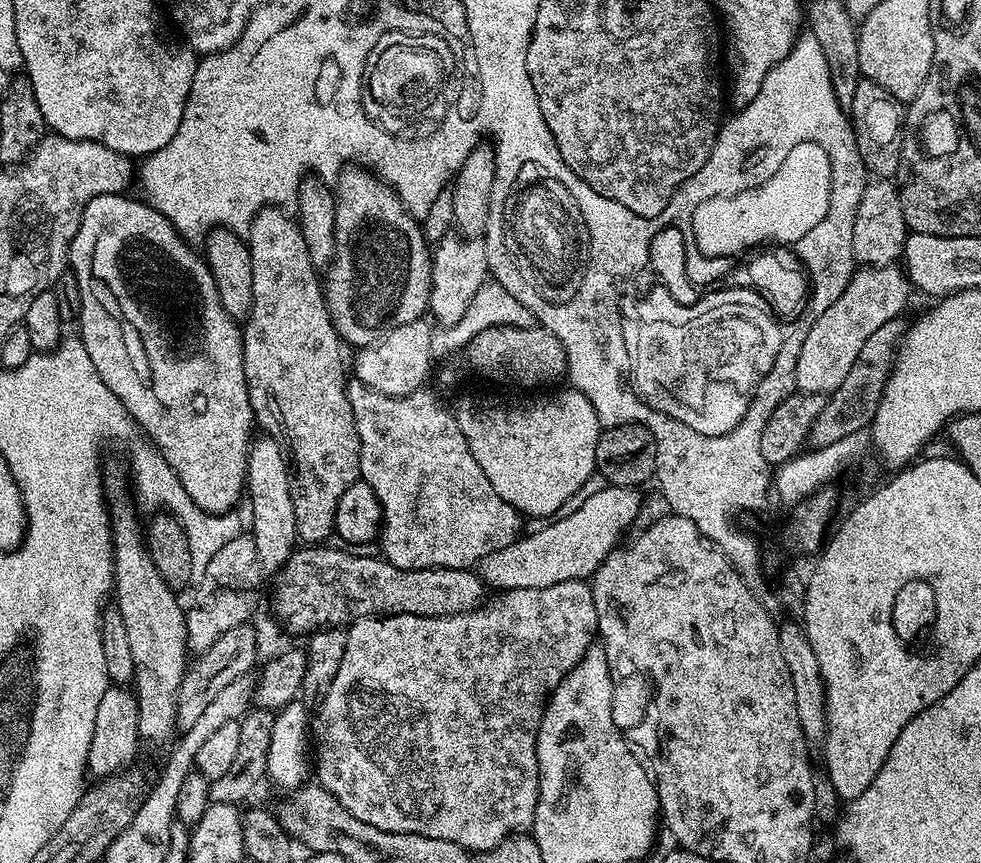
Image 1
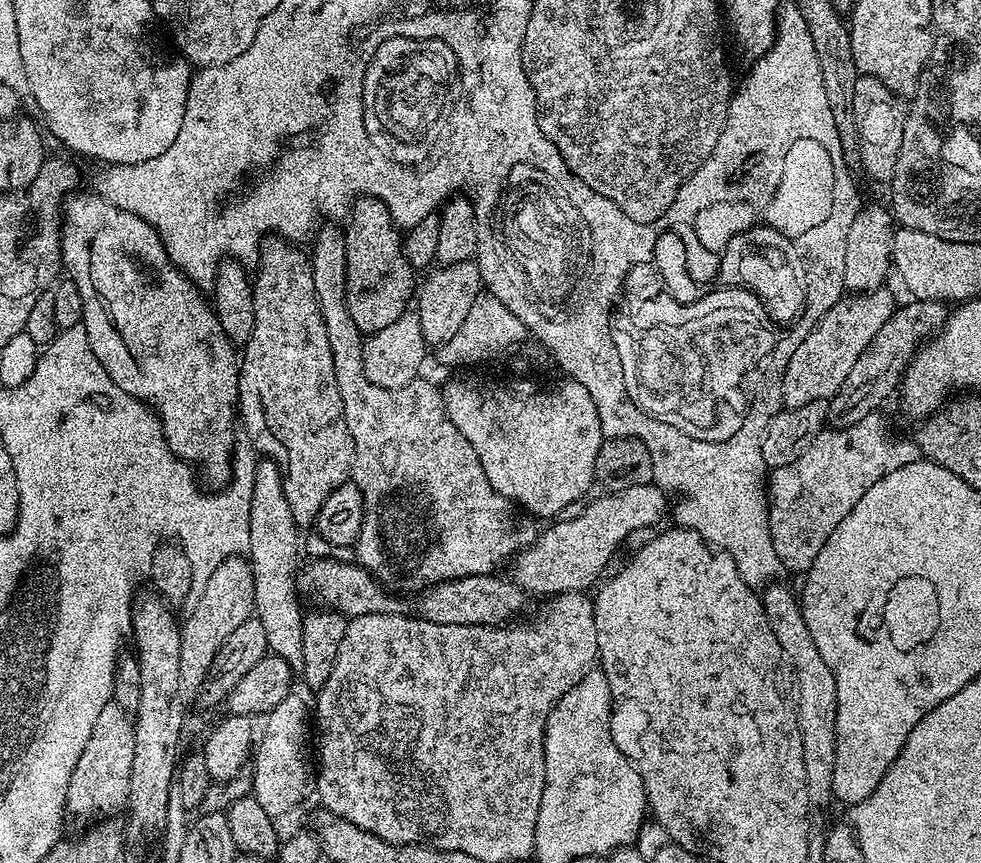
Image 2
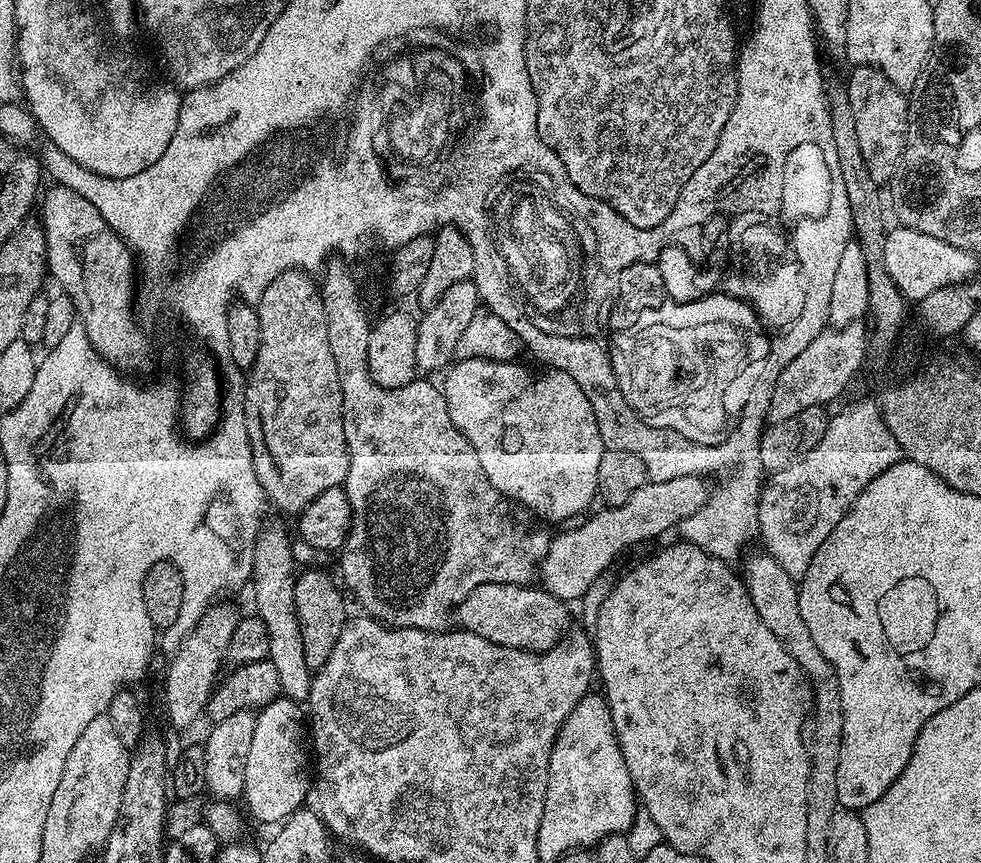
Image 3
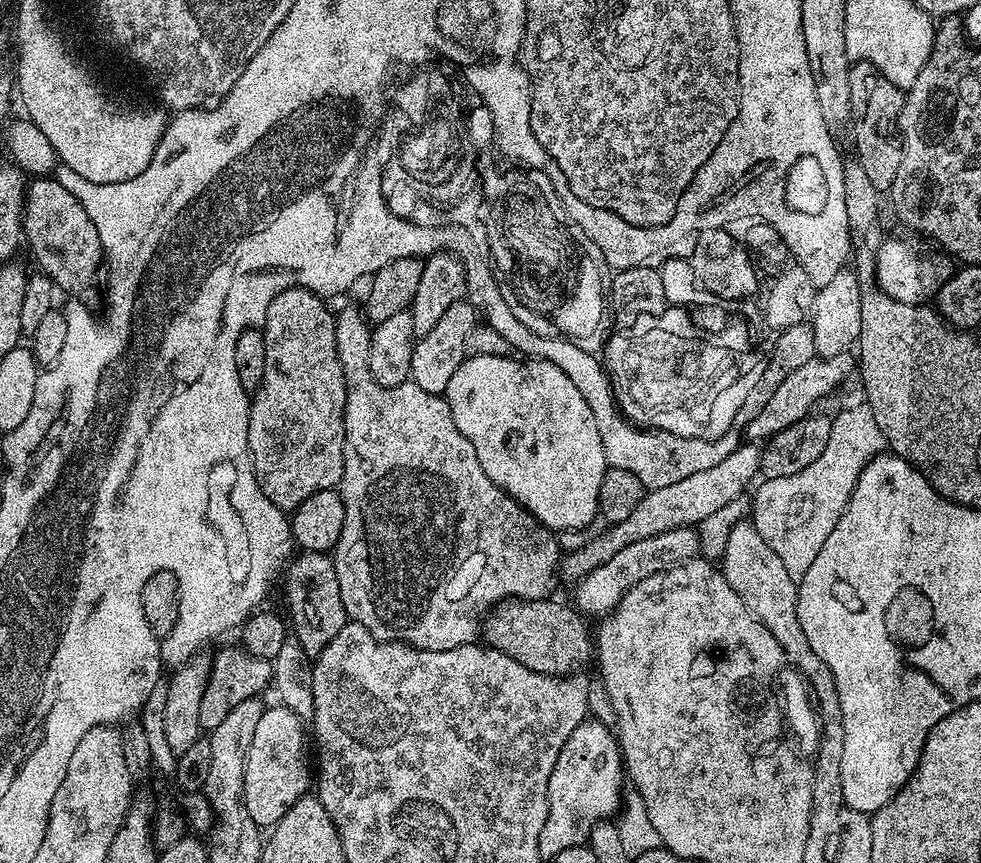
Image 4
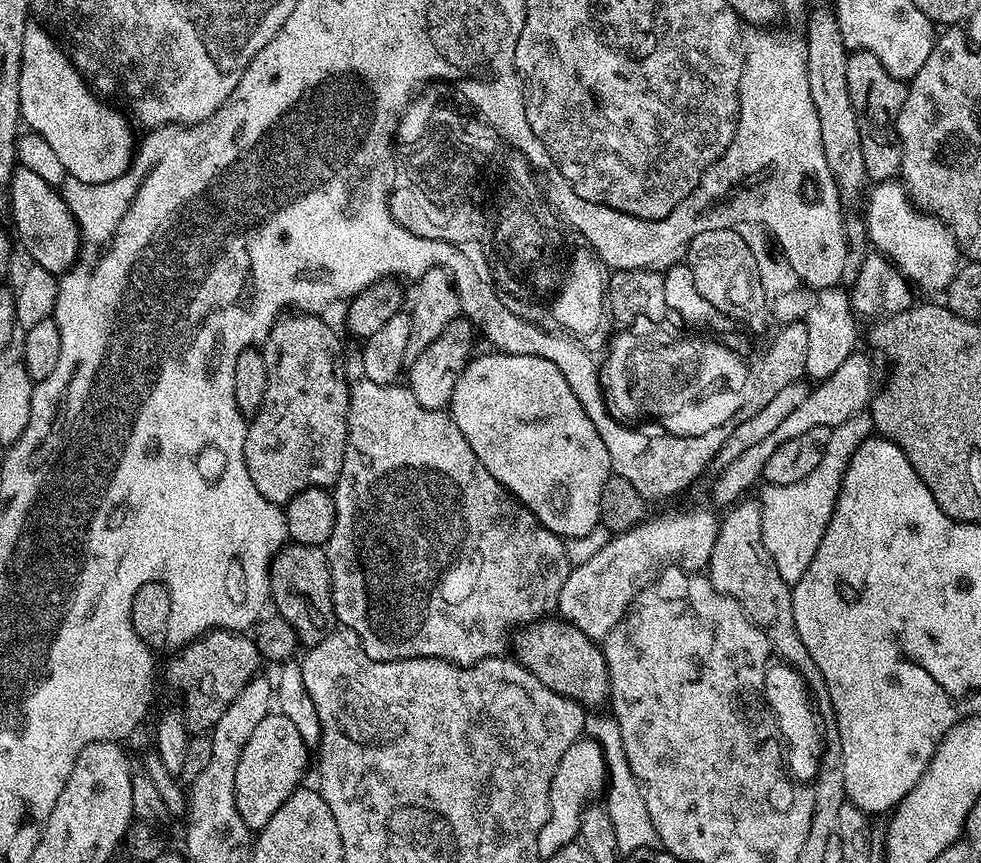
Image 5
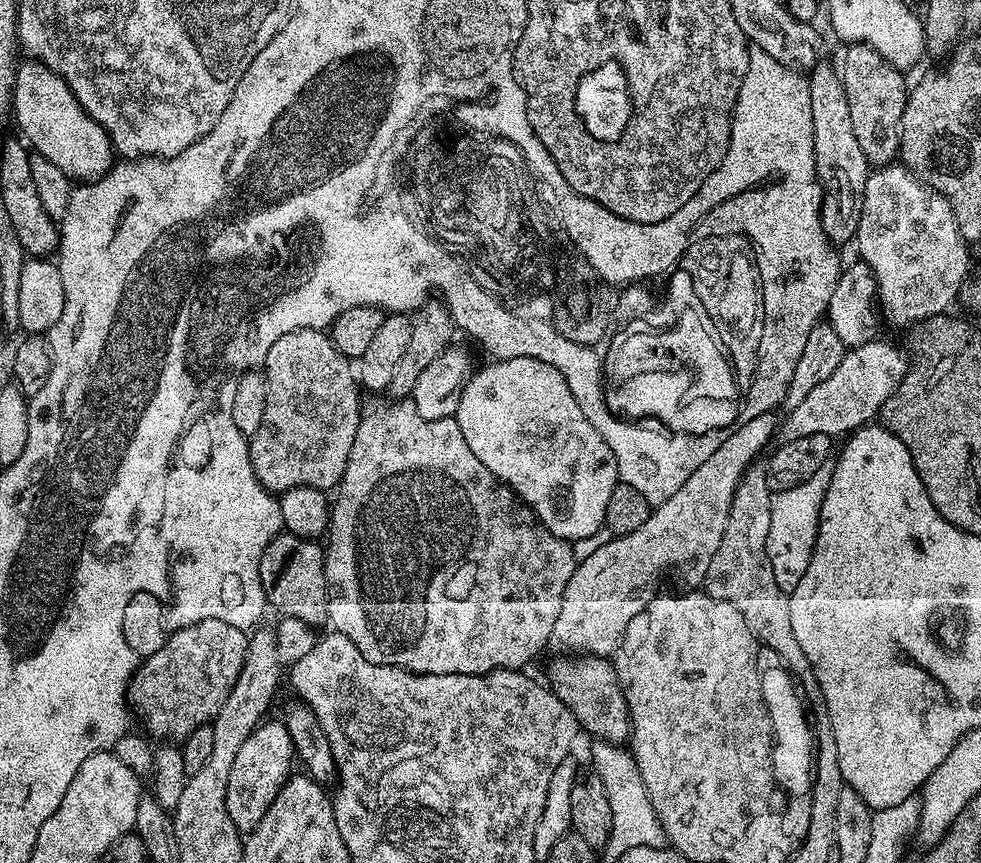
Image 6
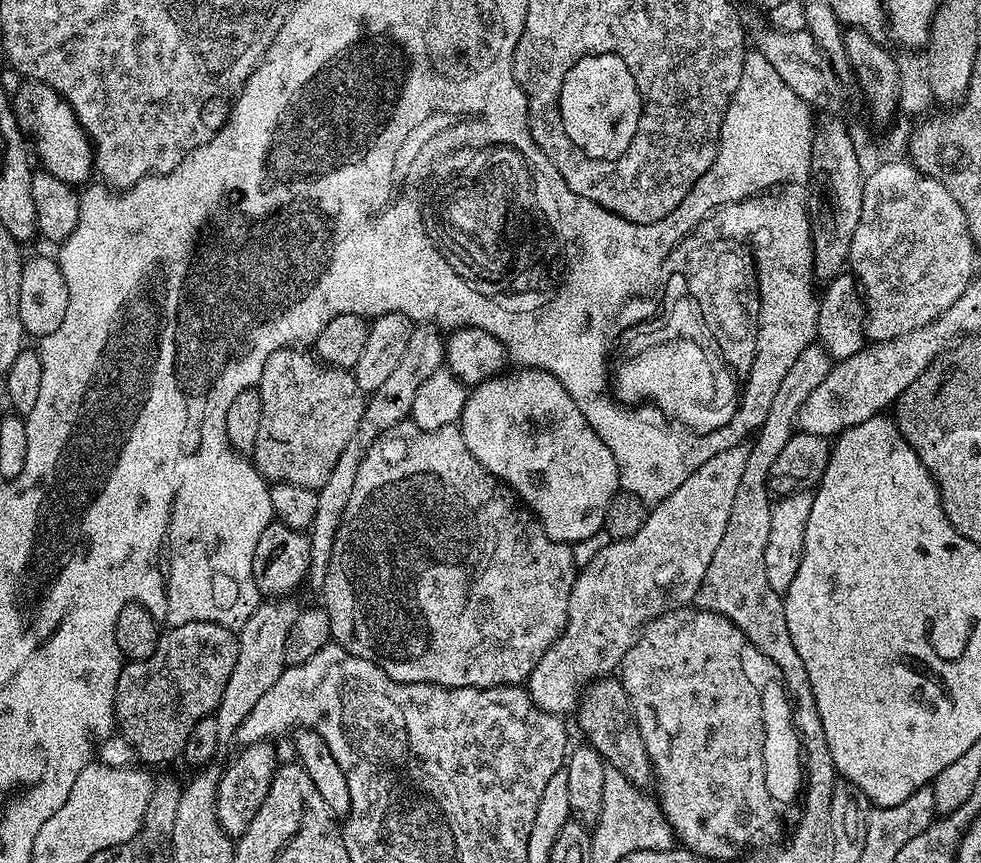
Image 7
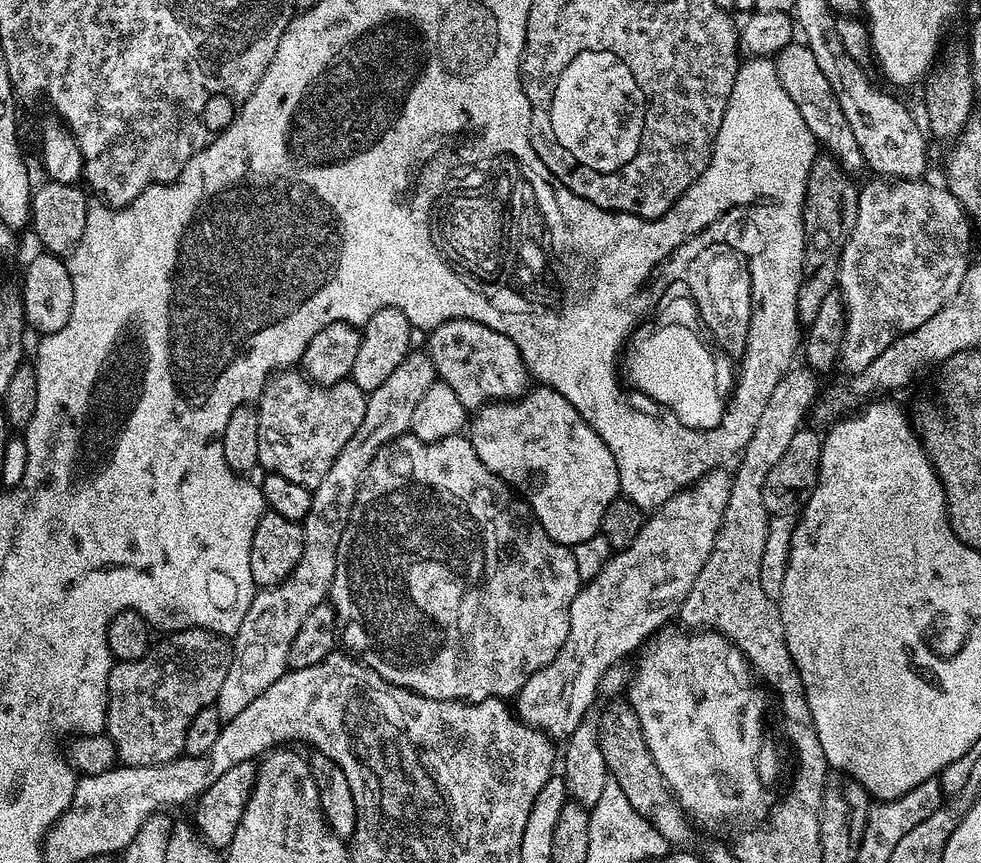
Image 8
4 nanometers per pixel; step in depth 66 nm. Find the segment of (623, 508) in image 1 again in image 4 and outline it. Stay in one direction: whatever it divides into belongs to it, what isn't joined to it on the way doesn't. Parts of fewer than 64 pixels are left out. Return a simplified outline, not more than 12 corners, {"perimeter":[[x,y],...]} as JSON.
{"perimeter":[[742,442],[722,462],[649,489],[622,523],[567,553],[579,582],[622,547],[695,527],[737,501],[763,449]]}

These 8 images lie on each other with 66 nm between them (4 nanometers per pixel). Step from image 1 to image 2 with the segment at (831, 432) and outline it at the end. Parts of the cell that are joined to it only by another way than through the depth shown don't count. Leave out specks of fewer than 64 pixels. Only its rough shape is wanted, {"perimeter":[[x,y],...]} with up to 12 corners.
{"perimeter":[[909,299],[828,400],[828,424],[883,409],[917,348],[948,321],[945,301]]}

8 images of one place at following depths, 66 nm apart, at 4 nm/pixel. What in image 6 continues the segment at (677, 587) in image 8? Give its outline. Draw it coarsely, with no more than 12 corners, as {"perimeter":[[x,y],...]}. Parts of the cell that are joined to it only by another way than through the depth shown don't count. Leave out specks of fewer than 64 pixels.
{"perimeter":[[741,419],[634,534],[566,582],[550,641],[611,657],[667,572],[703,585],[777,433]]}

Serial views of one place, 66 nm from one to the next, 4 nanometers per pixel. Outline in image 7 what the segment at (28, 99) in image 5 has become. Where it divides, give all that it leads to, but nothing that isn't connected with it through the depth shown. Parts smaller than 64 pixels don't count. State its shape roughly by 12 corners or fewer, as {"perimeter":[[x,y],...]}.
{"perimeter":[[48,84],[14,96],[43,171],[73,186],[94,176],[94,145]]}

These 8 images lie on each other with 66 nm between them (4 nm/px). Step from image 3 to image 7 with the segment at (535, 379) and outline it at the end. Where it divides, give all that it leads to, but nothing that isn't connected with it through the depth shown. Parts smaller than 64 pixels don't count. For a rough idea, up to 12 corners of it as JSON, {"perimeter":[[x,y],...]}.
{"perimeter":[[554,374],[469,391],[466,450],[552,540],[603,529],[610,446]]}

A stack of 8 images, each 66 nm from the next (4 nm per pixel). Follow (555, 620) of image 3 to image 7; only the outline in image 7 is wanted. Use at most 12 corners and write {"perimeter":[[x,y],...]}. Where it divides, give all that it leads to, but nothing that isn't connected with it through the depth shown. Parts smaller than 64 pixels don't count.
{"perimeter":[[619,678],[593,680],[574,719],[605,765],[641,790],[646,742]]}

